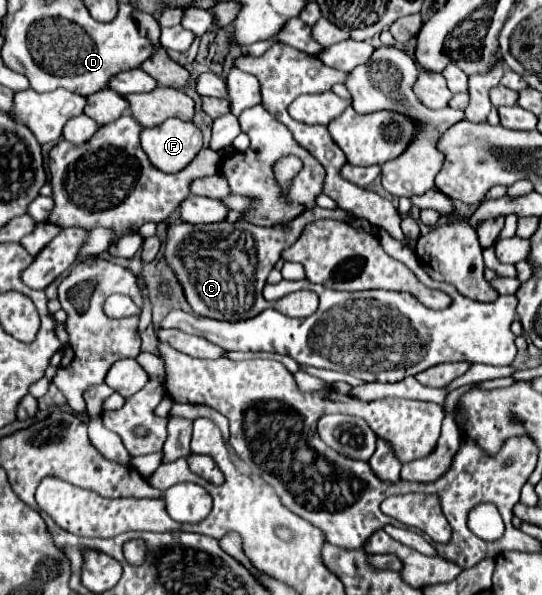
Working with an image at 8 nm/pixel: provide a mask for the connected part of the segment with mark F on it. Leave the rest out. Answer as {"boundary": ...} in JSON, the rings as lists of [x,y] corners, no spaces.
{"boundary":[[[167,119],[161,127],[141,131],[141,147],[157,169],[163,173],[177,173],[201,151],[203,135],[193,123]]]}

